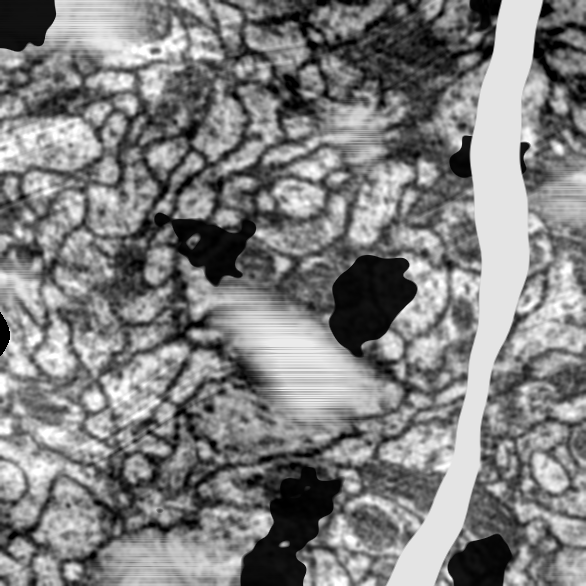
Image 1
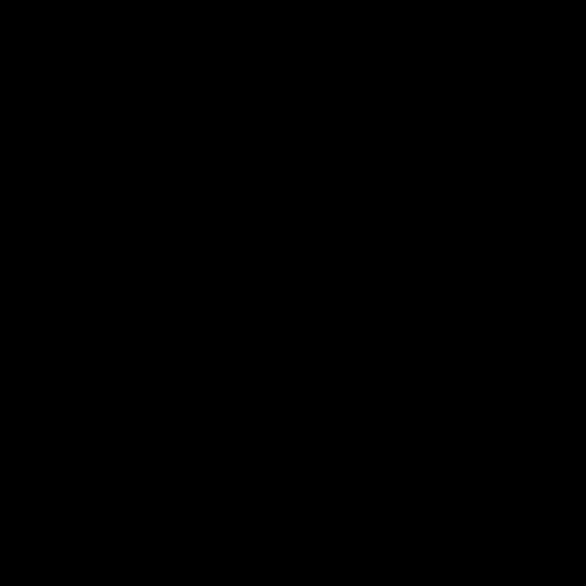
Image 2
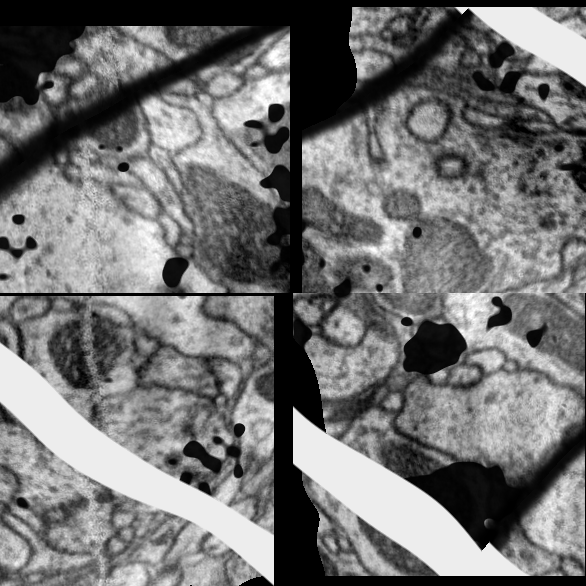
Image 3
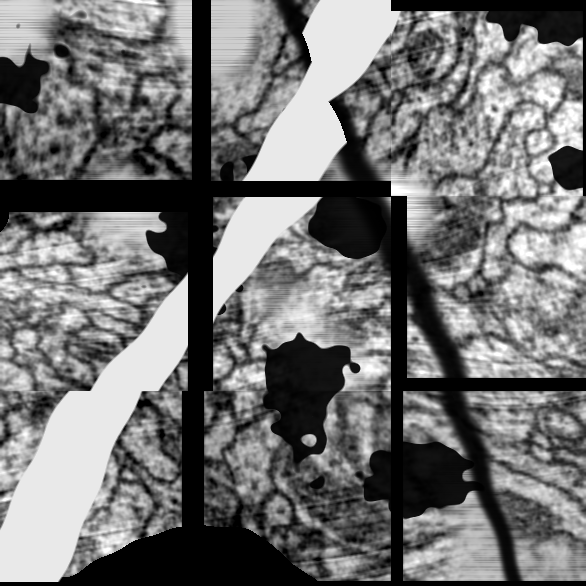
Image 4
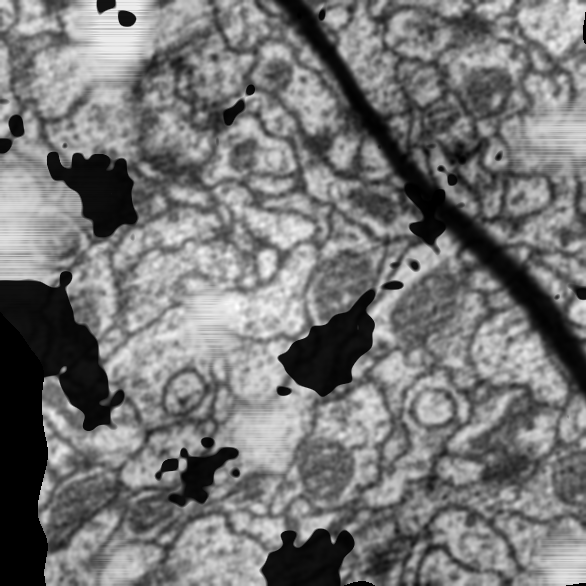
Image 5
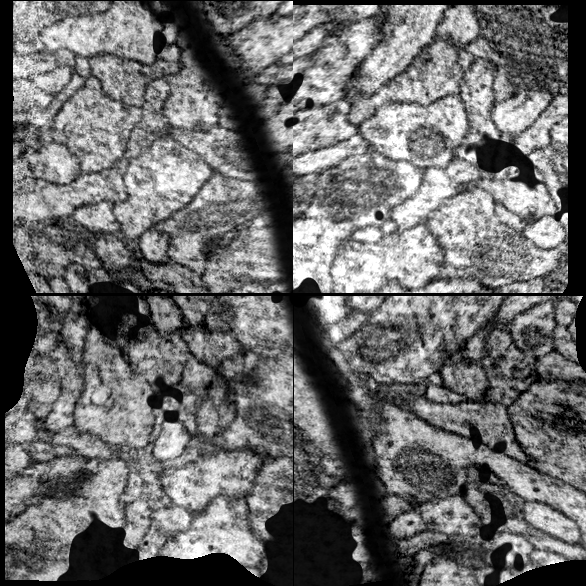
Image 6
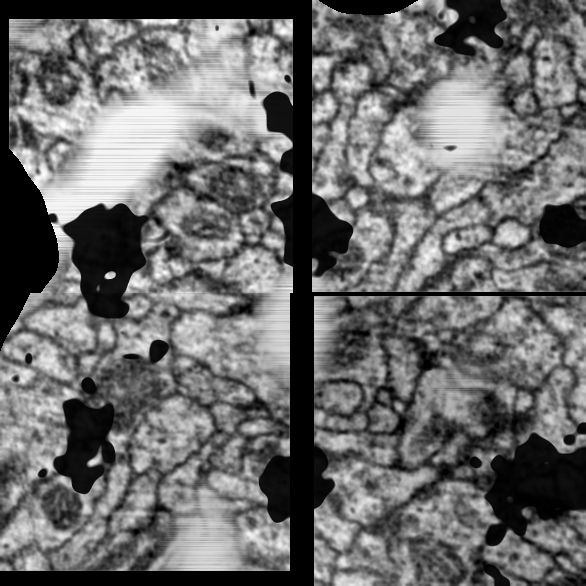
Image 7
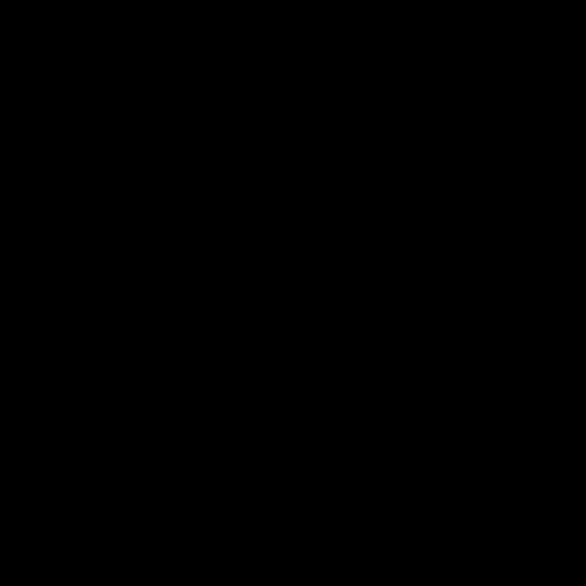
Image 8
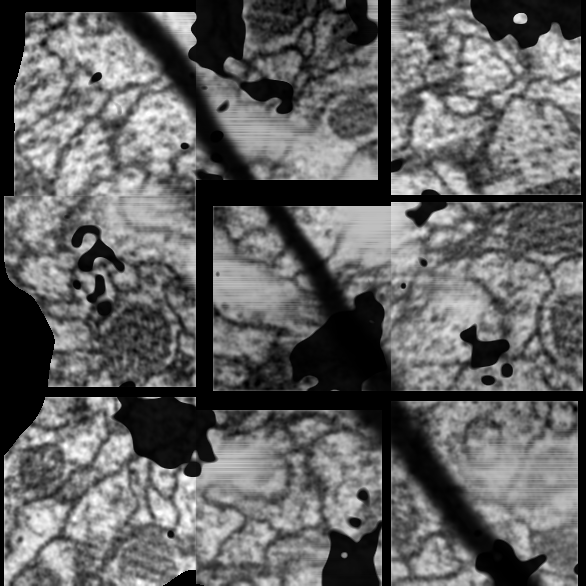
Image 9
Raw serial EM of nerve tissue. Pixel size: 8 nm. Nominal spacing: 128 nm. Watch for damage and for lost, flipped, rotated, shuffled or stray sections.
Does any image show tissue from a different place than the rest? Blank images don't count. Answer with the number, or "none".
3

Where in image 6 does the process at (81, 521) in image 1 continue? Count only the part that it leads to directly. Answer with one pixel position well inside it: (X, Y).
(110, 403)

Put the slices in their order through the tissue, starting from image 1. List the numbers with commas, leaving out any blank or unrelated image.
1, 6, 4, 5, 9, 7

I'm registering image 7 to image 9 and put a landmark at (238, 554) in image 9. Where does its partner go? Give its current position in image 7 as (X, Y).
(274, 542)

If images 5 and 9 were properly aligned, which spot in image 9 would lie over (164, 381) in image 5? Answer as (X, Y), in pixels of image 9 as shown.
(486, 439)

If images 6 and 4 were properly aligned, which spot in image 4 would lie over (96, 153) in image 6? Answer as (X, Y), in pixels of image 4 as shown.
(41, 217)

